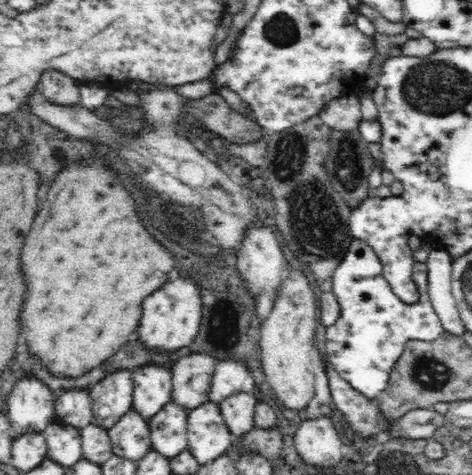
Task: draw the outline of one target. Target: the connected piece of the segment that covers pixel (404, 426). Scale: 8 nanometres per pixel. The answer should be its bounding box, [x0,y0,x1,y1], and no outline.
[388,408,444,439]

